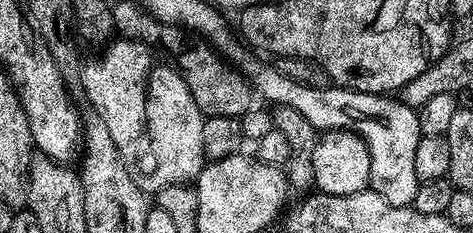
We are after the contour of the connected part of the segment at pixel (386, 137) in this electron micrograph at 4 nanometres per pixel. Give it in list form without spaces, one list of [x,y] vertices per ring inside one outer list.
[[[273,64],[253,66],[247,70],[247,77],[254,91],[260,97],[262,94],[269,104],[295,108],[303,117],[311,120],[319,132],[339,130],[343,124],[351,124],[353,133],[364,140],[371,156],[369,186],[379,196],[383,196],[387,204],[412,206],[419,185],[415,172],[415,148],[419,148],[419,140],[423,136],[414,107],[393,96],[364,94],[336,84],[327,88],[311,88],[307,84],[287,80],[287,76],[280,74]]]

